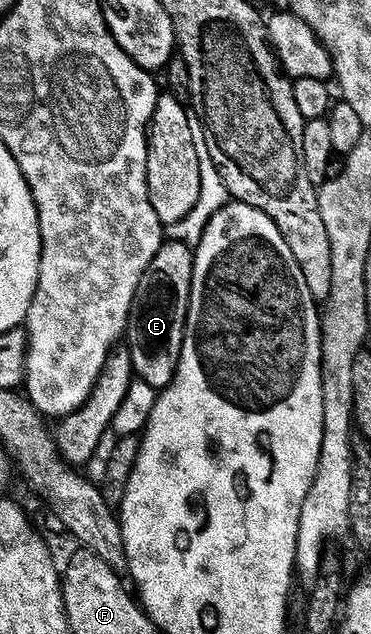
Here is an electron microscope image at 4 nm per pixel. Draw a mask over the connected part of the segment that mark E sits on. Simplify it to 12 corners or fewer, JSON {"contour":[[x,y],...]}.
{"contour":[[167,240],[136,287],[124,341],[137,380],[174,382],[194,254]]}

